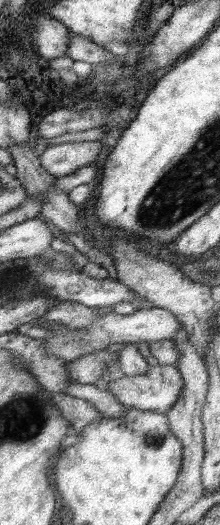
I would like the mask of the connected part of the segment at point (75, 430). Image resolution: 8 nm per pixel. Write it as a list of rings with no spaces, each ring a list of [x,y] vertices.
[[[64,392],[52,393],[52,403],[70,422],[66,428],[61,449],[73,446],[80,439],[80,432],[90,422],[98,421],[103,415],[86,399],[76,398]]]

